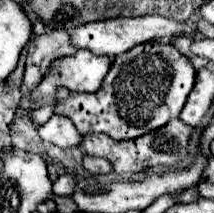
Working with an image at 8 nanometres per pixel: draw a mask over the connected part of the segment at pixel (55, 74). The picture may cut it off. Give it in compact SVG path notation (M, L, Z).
M79 49L75 55L55 59L43 75L43 81L29 93L31 109L55 103L55 93L59 87L65 87L71 93L95 93L101 87L109 65L109 57L93 55L87 49Z

